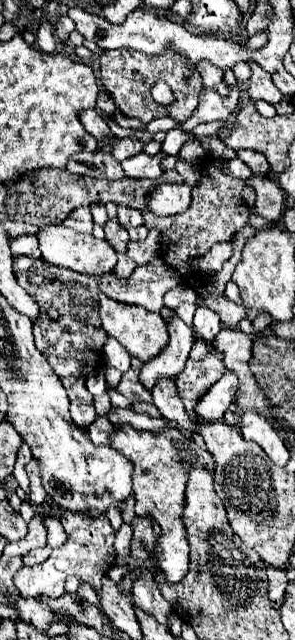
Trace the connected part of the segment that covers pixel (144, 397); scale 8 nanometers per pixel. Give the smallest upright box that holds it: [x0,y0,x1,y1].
[117,359,151,403]

